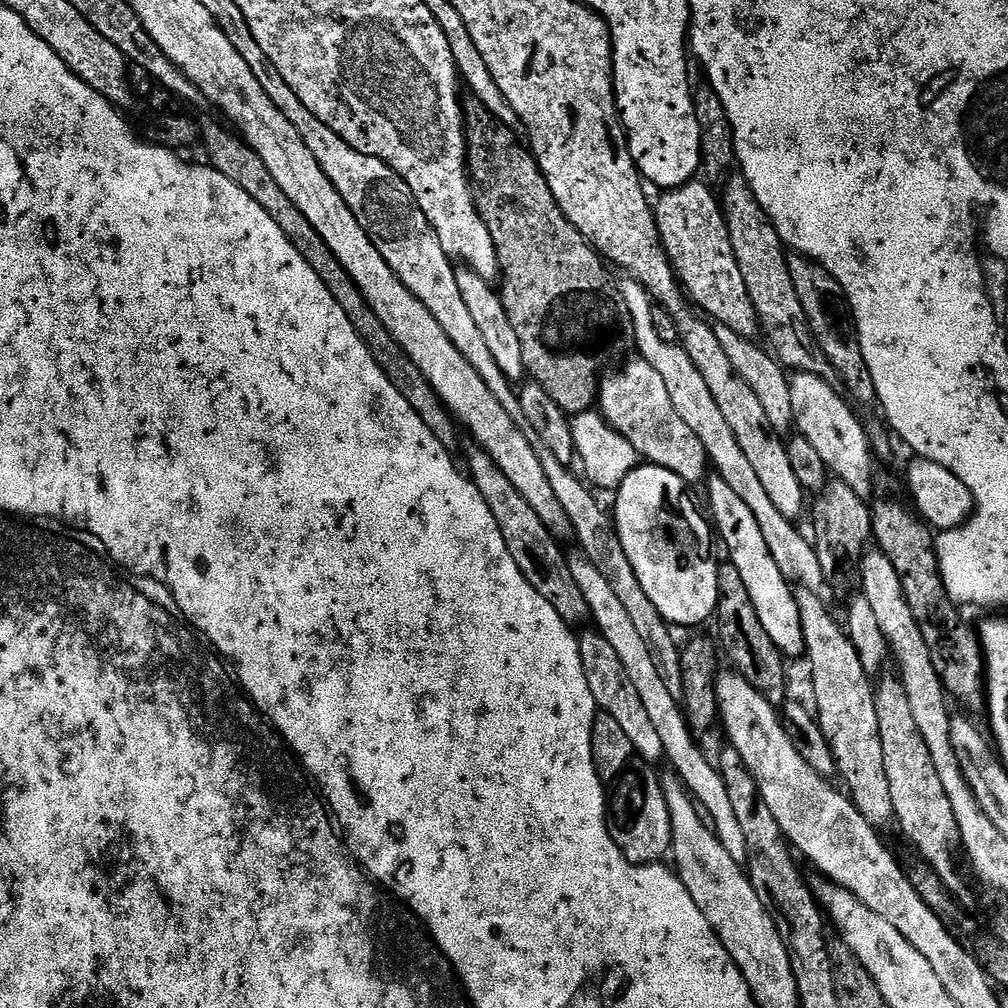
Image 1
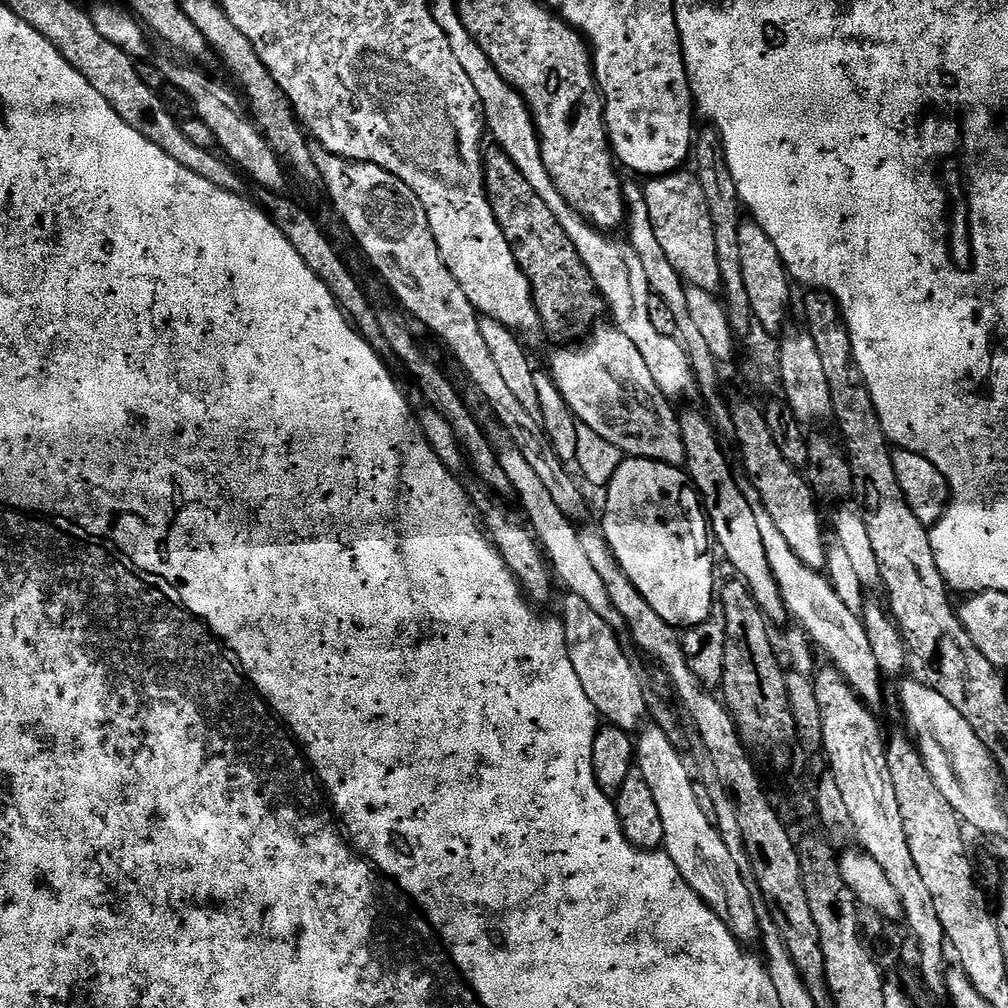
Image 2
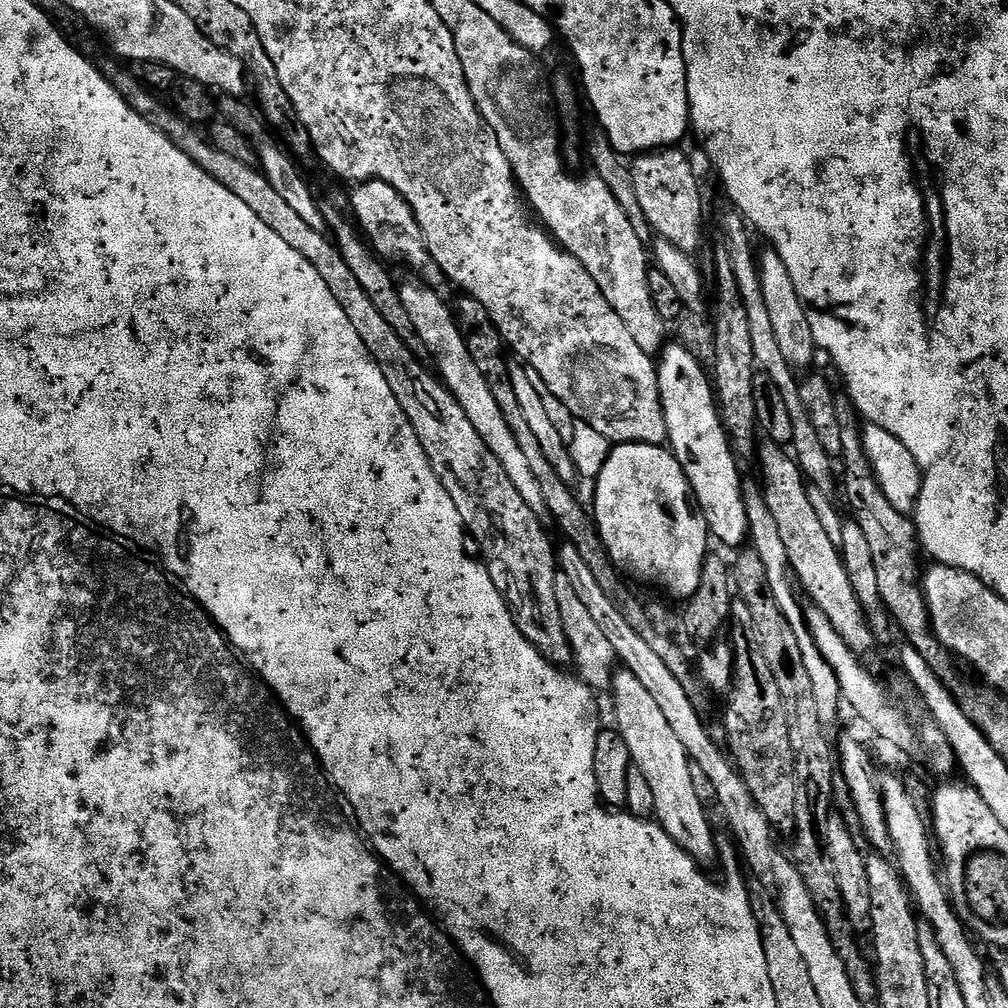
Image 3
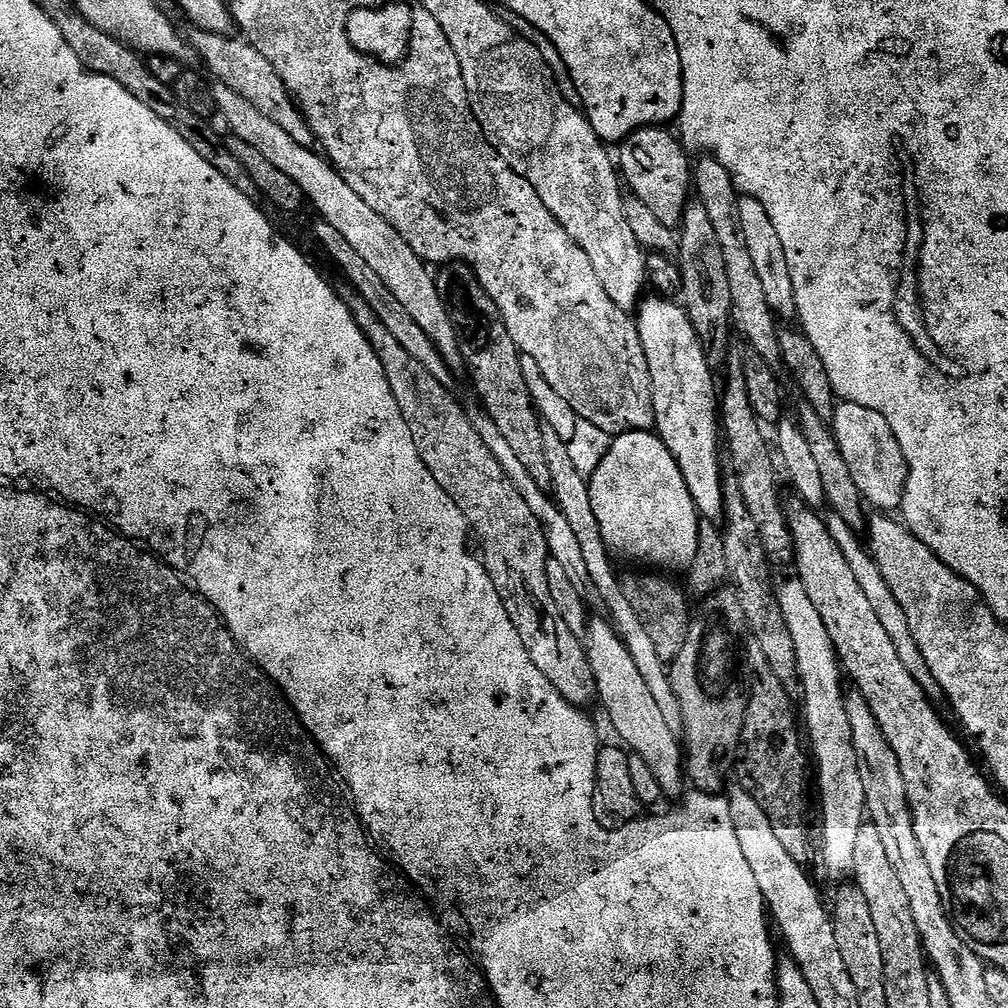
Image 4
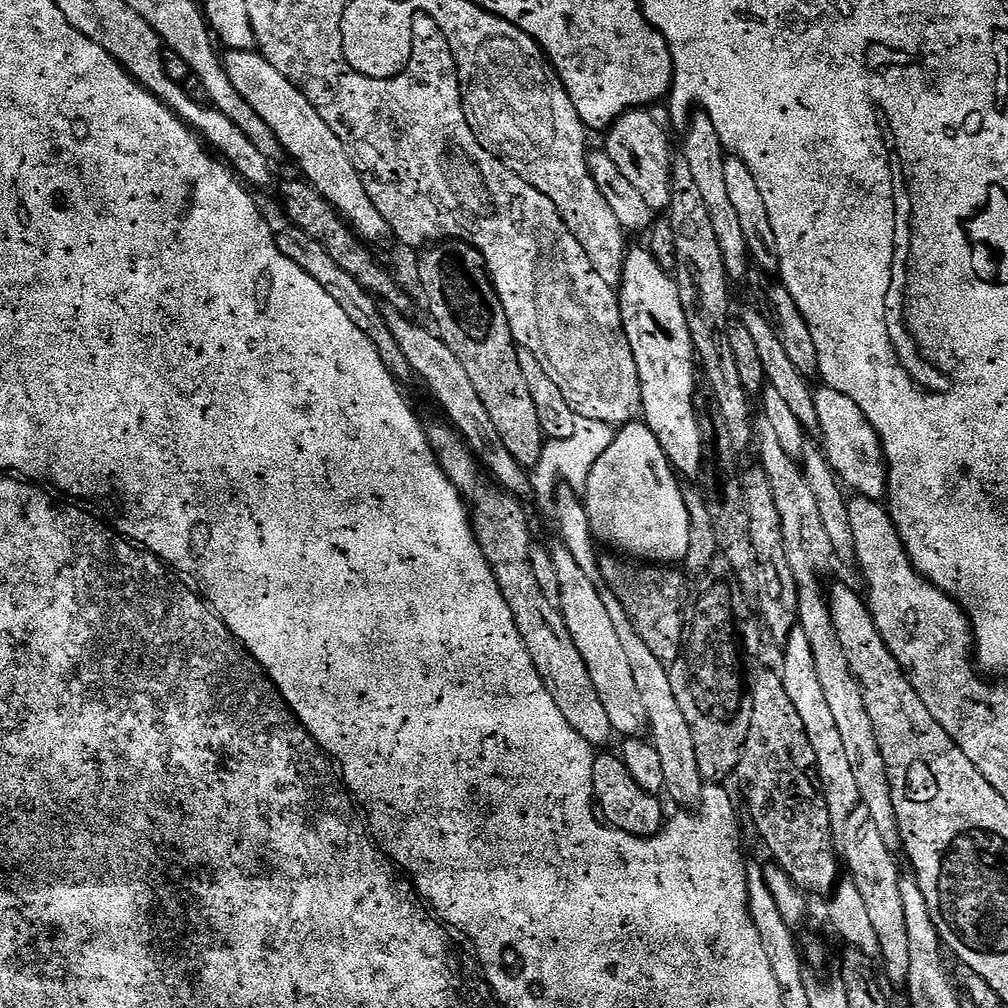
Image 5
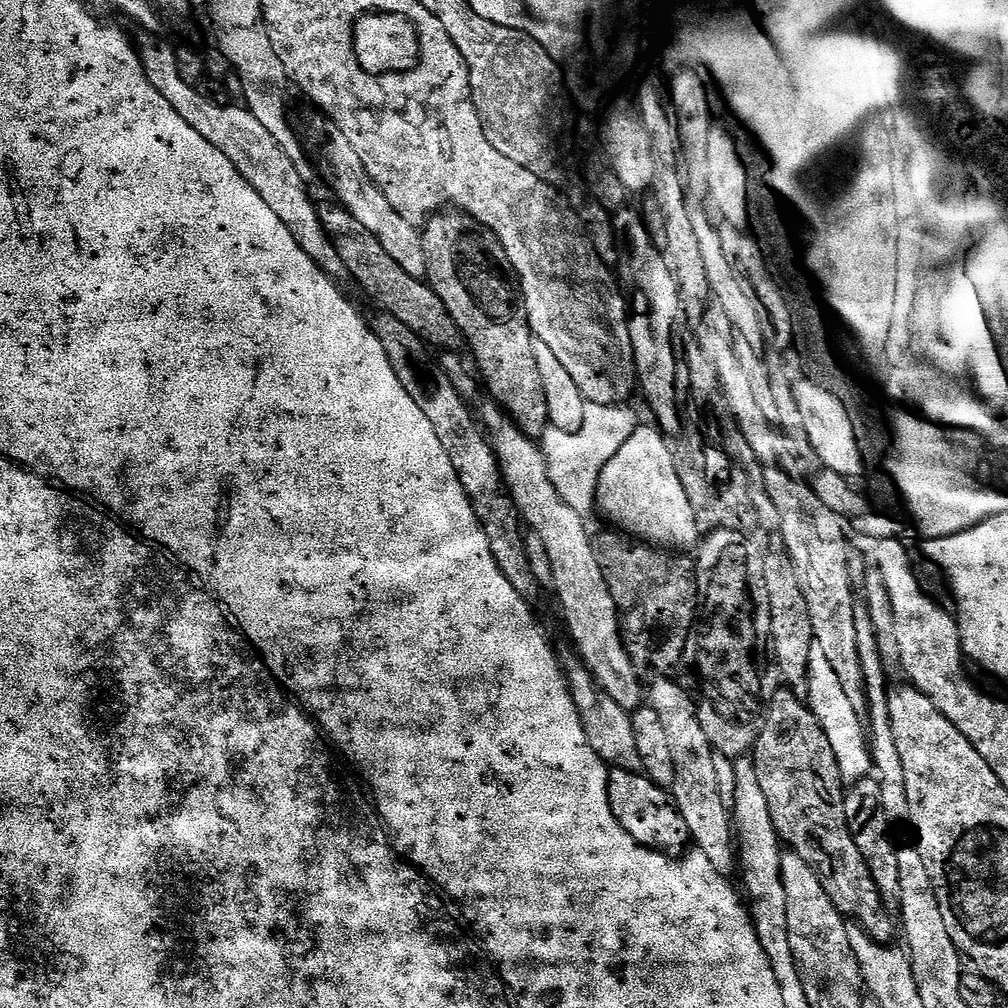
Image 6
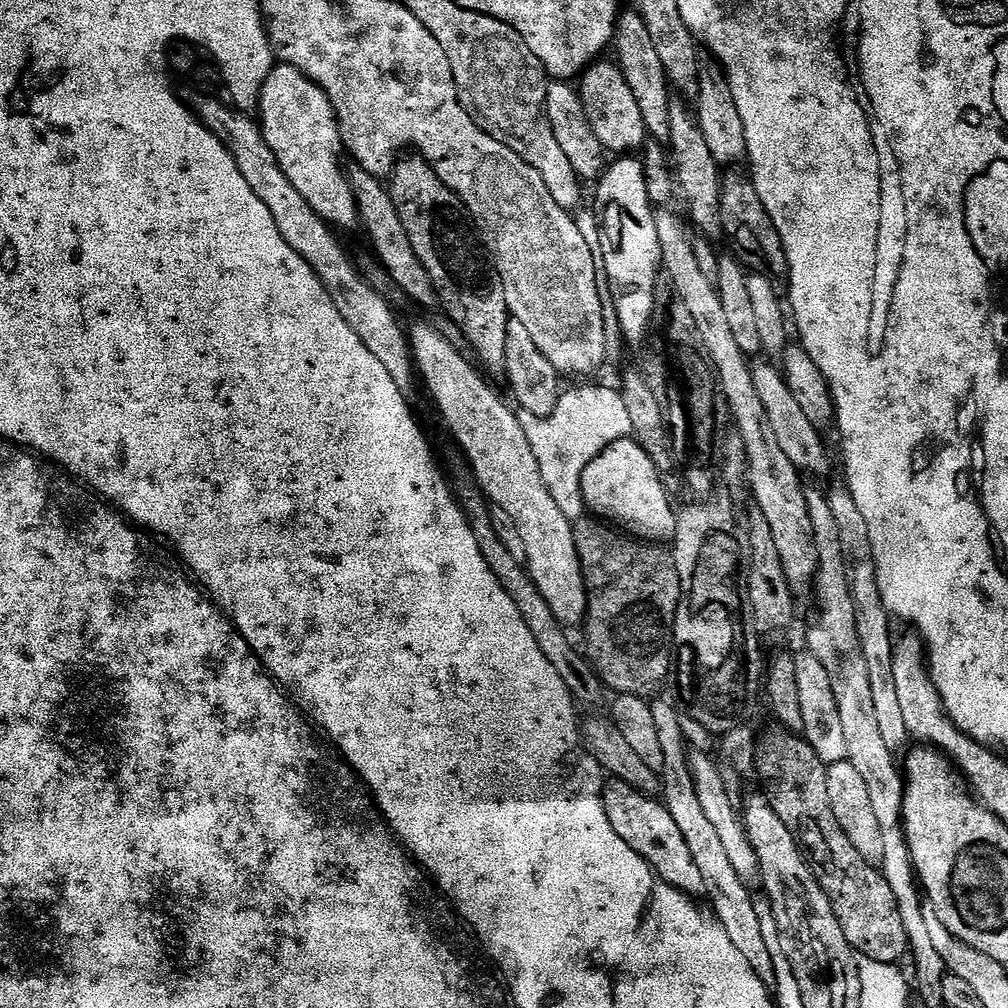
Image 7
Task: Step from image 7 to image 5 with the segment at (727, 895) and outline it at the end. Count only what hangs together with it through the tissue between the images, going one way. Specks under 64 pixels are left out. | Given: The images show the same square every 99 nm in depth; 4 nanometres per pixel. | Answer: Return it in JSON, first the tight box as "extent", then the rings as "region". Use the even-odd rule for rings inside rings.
{"extent":[554,486,706,806],"region":[[[567,486],[557,487],[554,493],[554,509],[555,508],[556,524],[560,527],[561,538],[564,539],[561,540],[563,547],[568,548],[570,554],[574,554],[574,560],[578,562],[578,566],[582,566],[582,571],[585,572],[586,578],[590,578],[590,582],[594,582],[596,584],[596,589],[602,594],[602,602],[605,604],[607,612],[614,622],[614,630],[618,633],[618,639],[622,641],[622,650],[626,650],[626,659],[630,661],[630,670],[634,670],[634,680],[638,685],[638,690],[642,690],[642,696],[648,707],[648,719],[652,727],[650,736],[658,750],[658,755],[662,758],[662,770],[666,770],[666,782],[664,783],[664,787],[667,795],[672,795],[673,798],[680,803],[680,806],[695,805],[704,795],[704,785],[706,781],[698,766],[698,754],[694,754],[694,734],[690,734],[690,722],[686,722],[686,714],[682,714],[682,706],[678,706],[678,698],[674,696],[674,686],[668,677],[669,669],[656,657],[654,650],[647,644],[644,637],[641,636],[639,630],[637,630],[636,625],[633,624],[630,617],[628,617],[628,612],[624,608],[624,603],[621,602],[620,597],[612,591],[602,571],[602,552],[599,552],[601,549],[598,547],[598,541],[592,534],[590,518],[584,509],[581,493],[579,491],[573,491]]]}

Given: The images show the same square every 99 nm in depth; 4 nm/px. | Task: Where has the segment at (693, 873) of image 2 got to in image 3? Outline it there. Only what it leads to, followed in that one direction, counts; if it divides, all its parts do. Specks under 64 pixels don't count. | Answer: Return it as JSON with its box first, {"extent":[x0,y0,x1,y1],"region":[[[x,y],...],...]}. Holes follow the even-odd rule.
{"extent":[610,670,718,866],"region":[[[627,670],[617,671],[612,680],[610,696],[613,706],[616,707],[615,731],[619,732],[622,742],[626,742],[626,747],[630,750],[632,767],[642,770],[642,775],[645,776],[646,783],[654,794],[655,823],[664,828],[666,834],[670,834],[670,838],[674,838],[676,845],[689,852],[697,864],[709,866],[708,864],[717,863],[718,843],[716,844],[716,836],[712,833],[712,824],[704,813],[707,812],[706,806],[698,802],[698,793],[694,790],[694,782],[690,778],[692,761],[688,758],[686,746],[682,746],[681,740],[666,723],[666,717],[663,716],[654,697],[642,687],[642,682],[638,682],[638,678],[634,678],[634,674],[630,674]]]}

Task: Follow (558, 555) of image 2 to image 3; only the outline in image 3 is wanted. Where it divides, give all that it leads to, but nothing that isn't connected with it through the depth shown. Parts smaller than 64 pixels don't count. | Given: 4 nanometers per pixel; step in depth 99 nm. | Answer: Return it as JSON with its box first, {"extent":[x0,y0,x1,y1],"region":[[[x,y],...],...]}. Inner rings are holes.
{"extent":[399,280,549,517],"region":[[[408,280],[399,285],[402,306],[406,306],[406,314],[410,314],[410,322],[414,322],[414,330],[418,338],[422,338],[422,346],[426,346],[439,379],[444,381],[450,394],[454,394],[458,406],[462,406],[466,418],[470,418],[470,423],[474,425],[474,430],[478,430],[478,438],[482,438],[482,442],[490,446],[490,454],[494,454],[494,458],[502,462],[502,470],[506,470],[506,475],[510,477],[510,482],[514,482],[518,494],[522,494],[526,506],[530,506],[536,516],[547,517],[549,513],[546,501],[542,498],[542,486],[538,486],[538,478],[534,478],[534,470],[530,470],[526,454],[522,454],[522,446],[518,446],[514,430],[510,430],[501,408],[498,407],[486,374],[478,370],[478,362],[474,362],[466,346],[466,338],[462,334],[455,311],[436,293],[439,291],[435,287],[416,280]]]}

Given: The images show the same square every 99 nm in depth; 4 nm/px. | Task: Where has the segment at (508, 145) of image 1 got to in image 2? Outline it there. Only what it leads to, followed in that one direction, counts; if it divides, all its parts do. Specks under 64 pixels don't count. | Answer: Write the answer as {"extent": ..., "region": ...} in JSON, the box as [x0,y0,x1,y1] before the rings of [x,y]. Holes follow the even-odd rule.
{"extent":[484,146,605,342],"region":[[[492,146],[492,149],[489,147],[484,153],[484,185],[488,201],[494,210],[494,218],[498,226],[502,226],[502,234],[506,234],[506,242],[510,242],[514,250],[514,258],[530,282],[532,301],[536,304],[543,331],[557,336],[560,342],[571,341],[568,340],[571,336],[583,337],[597,323],[595,320],[600,315],[605,315],[604,296],[596,289],[594,278],[590,278],[590,270],[586,270],[582,258],[578,258],[574,242],[566,238],[566,230],[562,230],[562,226],[554,218],[554,210],[550,210],[550,206],[546,206],[546,202],[542,202],[542,198],[534,194],[534,186],[526,182],[522,170],[518,170],[518,166],[510,162],[508,155],[499,146]]]}

